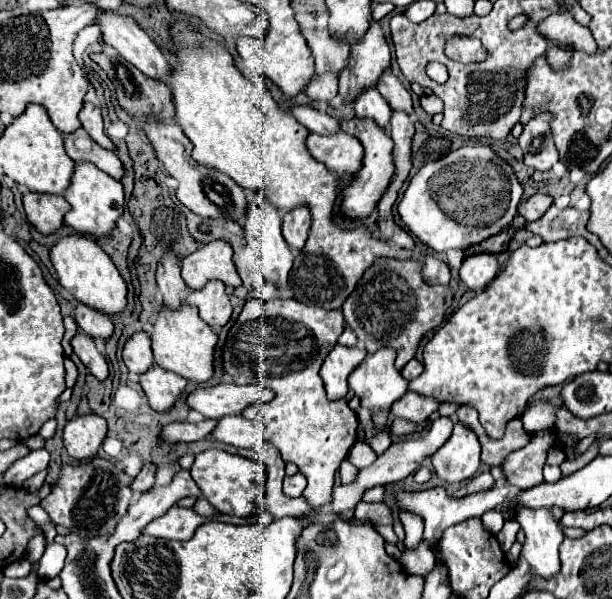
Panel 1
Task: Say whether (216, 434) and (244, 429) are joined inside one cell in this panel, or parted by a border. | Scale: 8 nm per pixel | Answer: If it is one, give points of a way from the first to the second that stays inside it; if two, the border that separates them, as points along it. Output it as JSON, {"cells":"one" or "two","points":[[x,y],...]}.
{"cells":"one","points":[[231,430]]}

